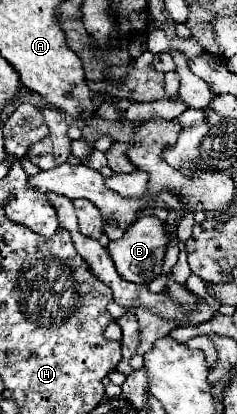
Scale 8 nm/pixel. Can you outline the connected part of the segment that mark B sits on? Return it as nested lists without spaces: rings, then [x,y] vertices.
[[[142,216],[138,218],[122,238],[112,240],[108,244],[108,252],[114,260],[114,266],[118,270],[118,274],[128,280],[128,282],[138,282],[138,284],[148,284],[152,282],[156,276],[160,276],[162,272],[162,264],[164,264],[164,256],[166,256],[166,248],[170,244],[170,236],[166,232],[166,226],[160,218],[156,216]]]

